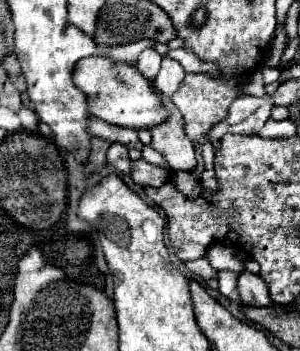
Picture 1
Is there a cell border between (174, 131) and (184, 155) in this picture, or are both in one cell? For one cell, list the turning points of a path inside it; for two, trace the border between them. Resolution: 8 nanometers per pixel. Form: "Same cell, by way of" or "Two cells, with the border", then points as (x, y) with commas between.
Same cell, by way of (175, 145)

